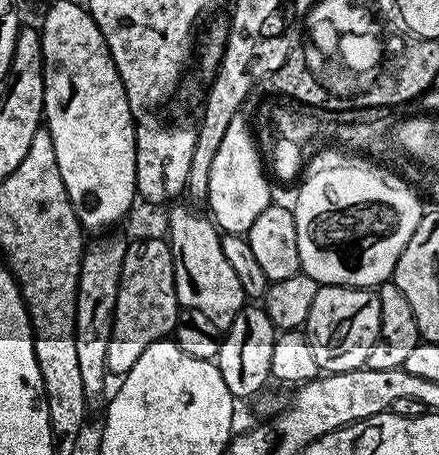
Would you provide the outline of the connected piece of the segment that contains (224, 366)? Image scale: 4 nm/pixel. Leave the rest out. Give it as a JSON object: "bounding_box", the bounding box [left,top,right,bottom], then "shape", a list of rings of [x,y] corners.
{"bounding_box":[217,306,277,398],"shape":[[[245,306],[233,318],[233,322],[222,333],[217,363],[225,386],[229,386],[236,398],[251,396],[263,388],[266,380],[272,379],[271,363],[277,329],[275,323],[267,317],[266,311],[259,306]]]}

